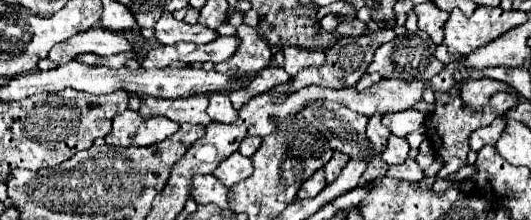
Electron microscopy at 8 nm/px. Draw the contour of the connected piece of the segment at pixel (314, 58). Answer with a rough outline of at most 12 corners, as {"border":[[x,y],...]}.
{"border":[[287,47],[283,69],[295,77],[325,63],[325,53]]}

